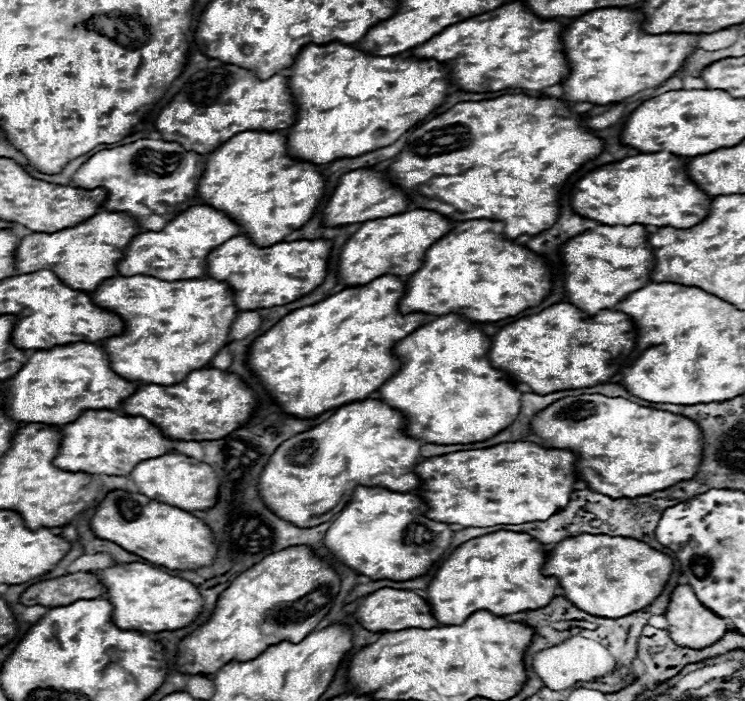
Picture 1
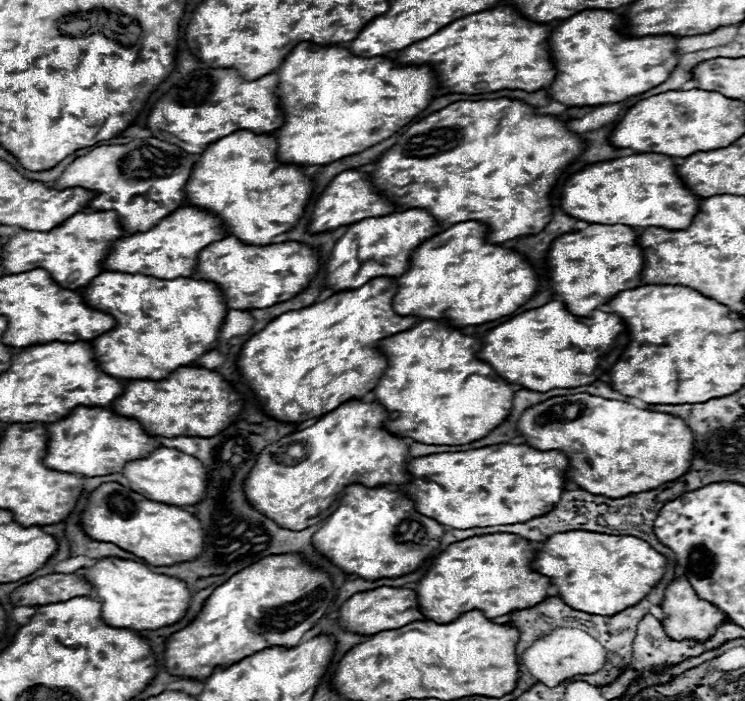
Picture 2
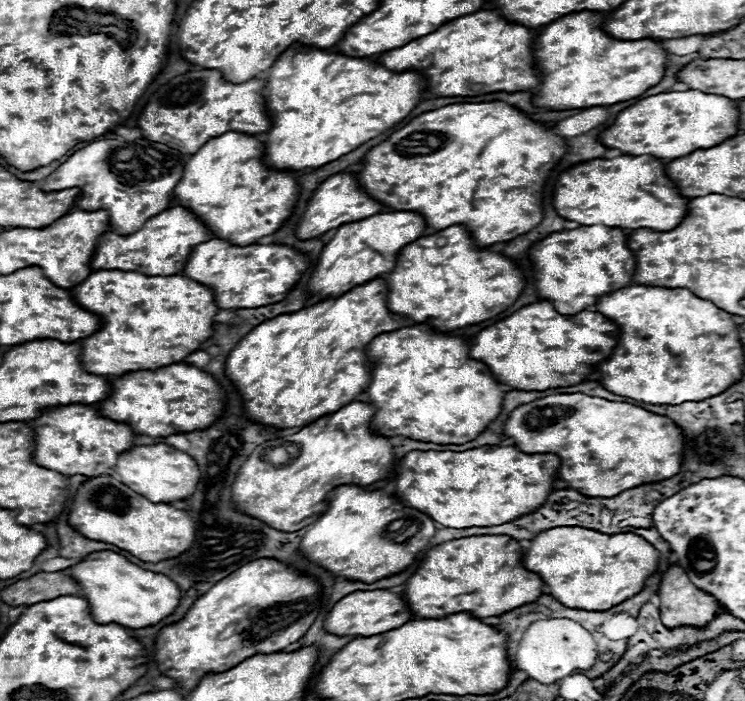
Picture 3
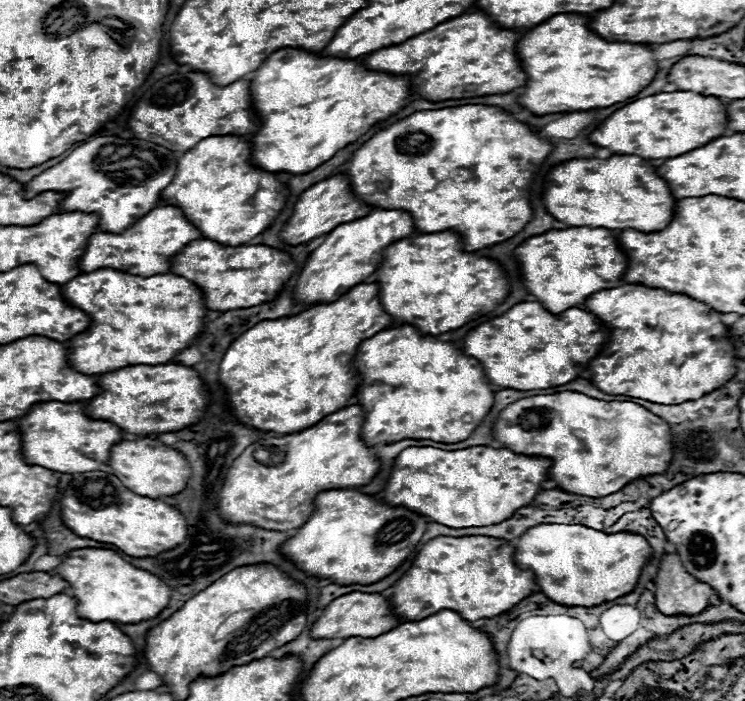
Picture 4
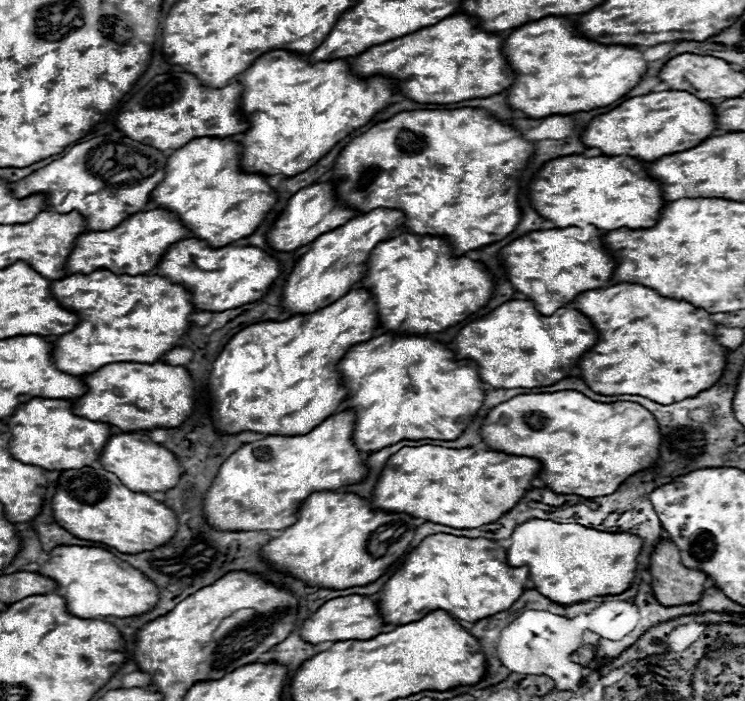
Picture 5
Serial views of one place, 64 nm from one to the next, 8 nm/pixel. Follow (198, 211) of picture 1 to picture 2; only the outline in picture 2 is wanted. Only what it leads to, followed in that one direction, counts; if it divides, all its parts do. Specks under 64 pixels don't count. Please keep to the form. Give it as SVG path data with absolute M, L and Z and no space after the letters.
M190 206L180 208L174 214L166 216L156 228L148 232L130 234L114 244L114 252L106 258L106 268L124 274L146 274L162 280L174 278L192 278L198 264L198 254L210 246L212 242L220 242L226 238L222 234L222 226L218 226L218 218L210 218L210 214L202 214L202 210Z

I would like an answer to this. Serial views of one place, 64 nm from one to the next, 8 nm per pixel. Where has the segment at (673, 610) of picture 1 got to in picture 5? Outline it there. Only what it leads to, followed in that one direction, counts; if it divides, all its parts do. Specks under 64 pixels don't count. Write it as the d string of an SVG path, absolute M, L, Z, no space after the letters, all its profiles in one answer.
M660 542L652 554L652 590L662 606L680 606L680 604L696 604L708 586L712 586L710 578L698 570L690 570L680 562L678 548L672 542Z

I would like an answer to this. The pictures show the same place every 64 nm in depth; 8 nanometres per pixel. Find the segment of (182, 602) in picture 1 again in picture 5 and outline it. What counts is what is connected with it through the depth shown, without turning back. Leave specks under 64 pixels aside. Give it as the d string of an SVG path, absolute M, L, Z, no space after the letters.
M58 546L50 552L50 562L46 562L40 570L42 576L48 576L58 582L62 596L68 602L68 610L86 620L96 618L132 618L152 610L158 604L158 586L146 578L140 570L134 570L128 562L116 558L112 552L102 548L86 548L86 546Z

